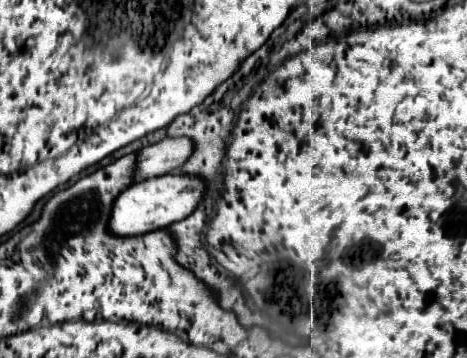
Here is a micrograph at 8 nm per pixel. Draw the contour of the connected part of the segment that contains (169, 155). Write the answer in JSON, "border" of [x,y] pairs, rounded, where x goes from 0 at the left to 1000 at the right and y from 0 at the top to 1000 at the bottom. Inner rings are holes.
{"border":[[[349,385],[345,397],[298,419],[293,503],[383,480],[383,458],[409,436],[409,391]]]}

